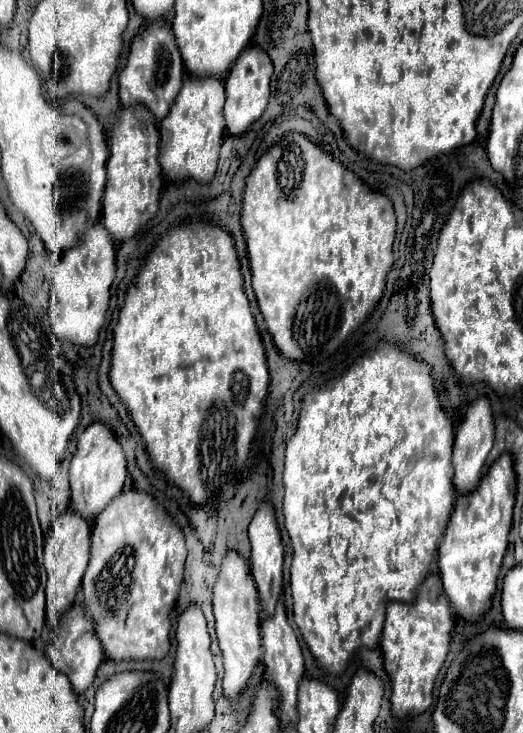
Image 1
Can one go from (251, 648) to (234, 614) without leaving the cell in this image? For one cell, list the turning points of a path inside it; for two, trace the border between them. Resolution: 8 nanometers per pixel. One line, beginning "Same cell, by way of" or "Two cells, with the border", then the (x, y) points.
Same cell, by way of (251, 647)

